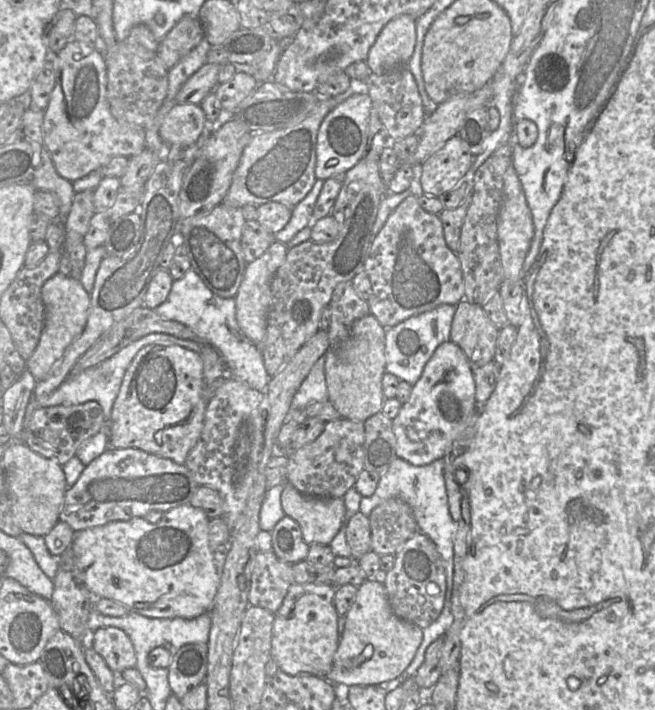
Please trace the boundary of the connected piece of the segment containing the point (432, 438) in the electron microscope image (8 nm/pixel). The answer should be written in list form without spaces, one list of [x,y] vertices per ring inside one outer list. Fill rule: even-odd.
[[[452,341],[444,342],[436,348],[425,365],[420,379],[413,385],[408,401],[402,404],[398,415],[392,419],[397,457],[415,466],[424,466],[443,459],[461,435],[466,423],[477,411],[473,369],[459,346]]]

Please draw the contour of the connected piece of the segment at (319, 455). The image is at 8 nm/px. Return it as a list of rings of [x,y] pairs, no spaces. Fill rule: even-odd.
[[[340,417],[325,423],[324,431],[313,442],[288,455],[287,481],[301,494],[323,499],[343,498],[354,487],[360,473],[364,470],[365,430],[363,422]]]

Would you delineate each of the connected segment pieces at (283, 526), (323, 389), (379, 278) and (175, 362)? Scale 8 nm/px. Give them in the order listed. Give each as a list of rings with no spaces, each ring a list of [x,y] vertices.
[[[285,515],[270,533],[273,551],[281,561],[293,565],[306,560],[310,545],[304,541],[295,520]]]
[[[326,356],[319,358],[293,397],[289,413],[305,409],[312,402],[329,401],[325,379]]]
[[[415,194],[406,197],[395,208],[374,237],[364,261],[364,271],[372,287],[372,294],[367,300],[371,314],[386,329],[439,305],[457,305],[464,299],[465,289],[461,264],[456,253],[446,245],[440,217],[438,214],[422,209],[418,196]]]
[[[151,343],[141,348],[128,366],[119,393],[114,401],[110,421],[108,423],[109,447],[112,448],[136,448],[147,453],[163,458],[168,458],[177,464],[185,465],[186,458],[192,448],[196,445],[203,428],[204,415],[207,401],[202,397],[203,387],[203,361],[200,354],[192,350],[174,344]]]

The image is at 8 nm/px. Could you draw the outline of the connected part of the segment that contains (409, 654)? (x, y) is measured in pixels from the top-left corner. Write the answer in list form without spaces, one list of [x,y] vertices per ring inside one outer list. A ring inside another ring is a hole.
[[[366,580],[358,588],[355,600],[345,616],[344,631],[326,679],[338,688],[385,685],[406,670],[422,638],[422,628],[395,615],[384,584]]]

